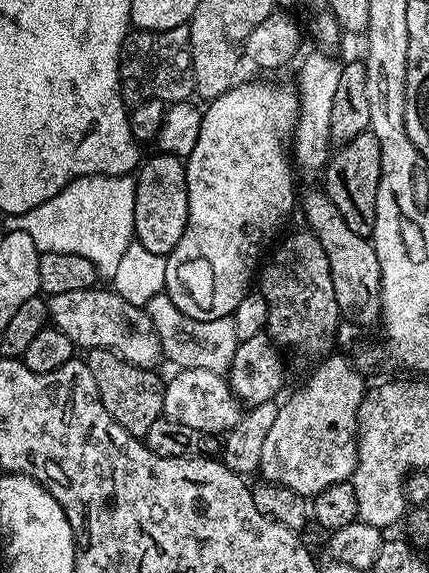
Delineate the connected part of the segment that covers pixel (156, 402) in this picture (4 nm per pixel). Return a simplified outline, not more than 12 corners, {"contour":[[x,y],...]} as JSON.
{"contour":[[88,351],[103,408],[144,439],[165,408],[158,371]]}

